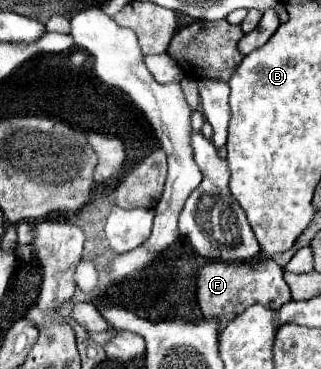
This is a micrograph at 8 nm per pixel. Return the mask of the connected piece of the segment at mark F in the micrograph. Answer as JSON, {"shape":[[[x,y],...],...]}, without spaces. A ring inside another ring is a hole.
{"shape":[[[207,262],[199,268],[197,274],[197,304],[203,312],[203,318],[225,318],[221,330],[237,316],[241,310],[251,304],[263,304],[267,308],[279,308],[291,300],[289,286],[283,280],[283,268],[275,262],[245,262],[245,264],[227,264],[227,262]]]}

